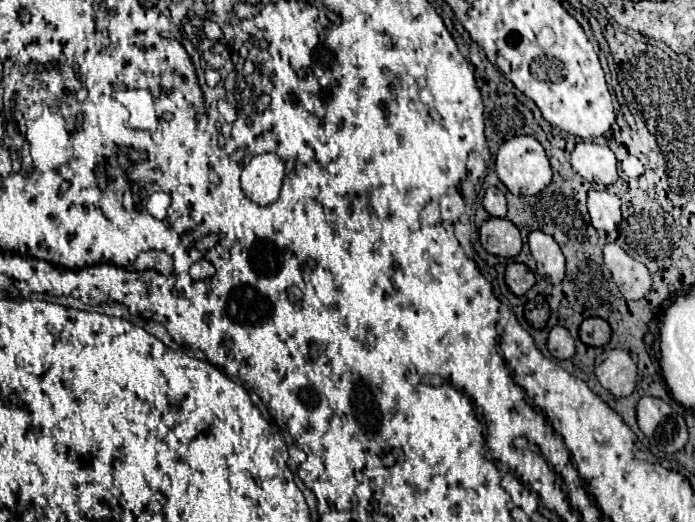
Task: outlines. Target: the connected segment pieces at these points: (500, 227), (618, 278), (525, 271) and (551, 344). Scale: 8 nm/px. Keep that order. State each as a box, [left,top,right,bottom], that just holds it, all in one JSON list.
[[479,218,521,258],[603,244,651,300],[505,262,535,296],[547,326,575,360]]

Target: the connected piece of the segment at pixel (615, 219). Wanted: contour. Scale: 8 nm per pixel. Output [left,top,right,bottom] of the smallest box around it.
[587,190,621,232]

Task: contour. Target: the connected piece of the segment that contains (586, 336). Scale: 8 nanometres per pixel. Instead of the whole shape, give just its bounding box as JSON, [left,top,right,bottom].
[579,318,611,346]

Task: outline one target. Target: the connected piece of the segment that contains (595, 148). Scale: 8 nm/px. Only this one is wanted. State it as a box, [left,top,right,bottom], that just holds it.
[571,142,617,186]

